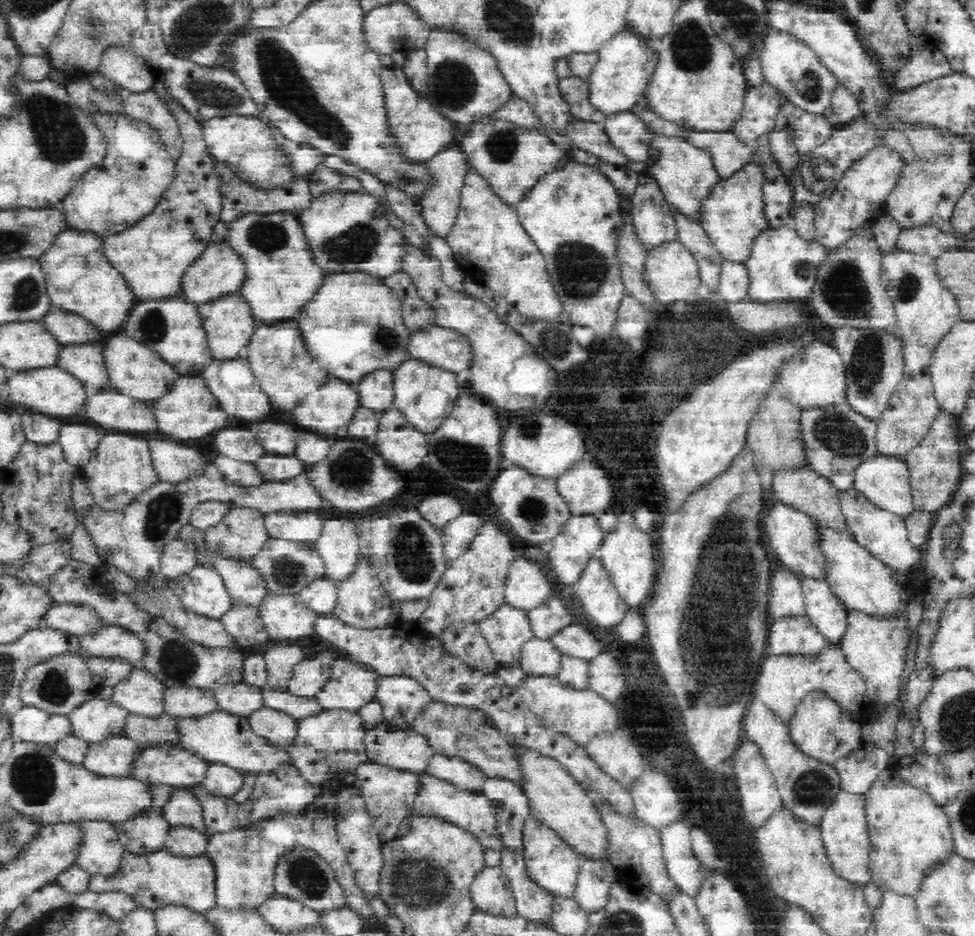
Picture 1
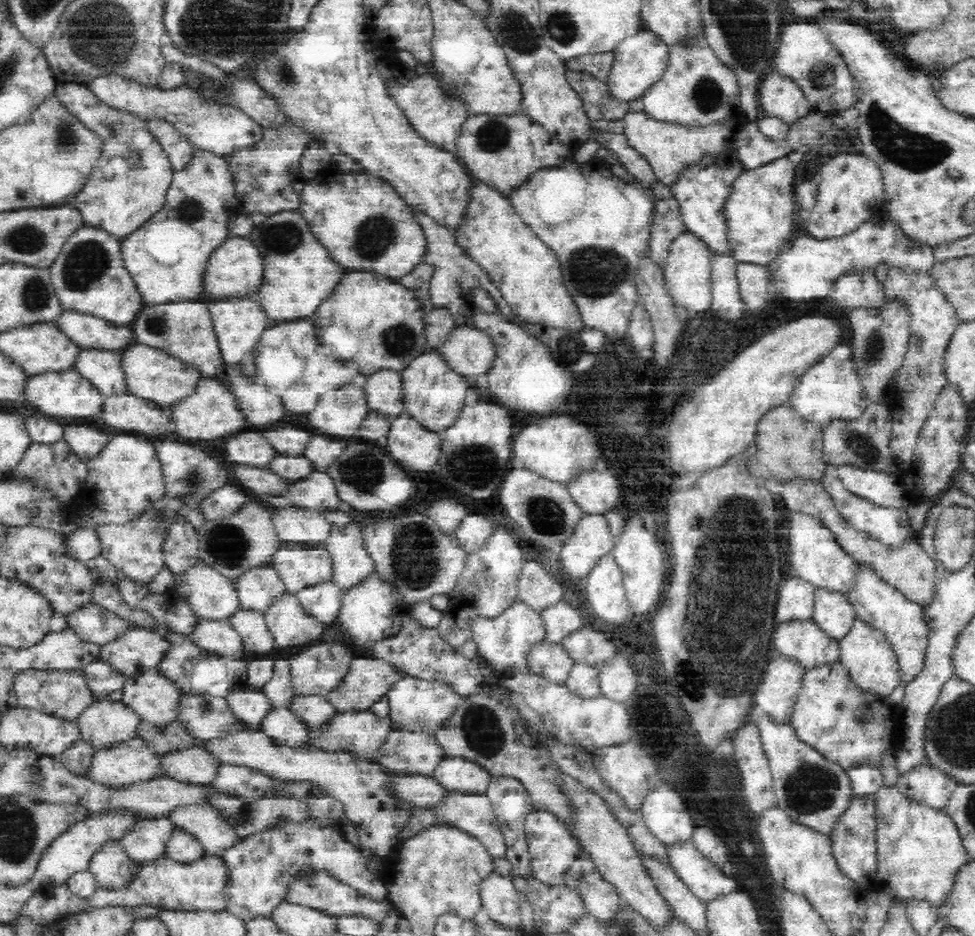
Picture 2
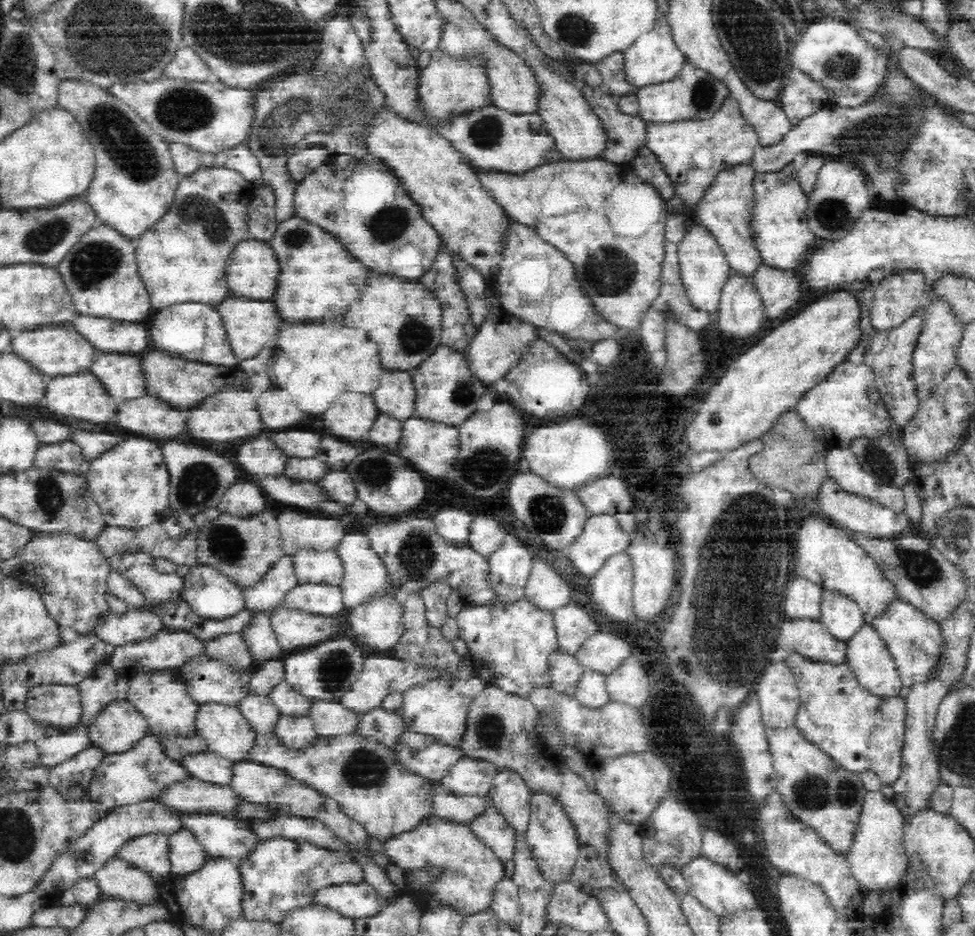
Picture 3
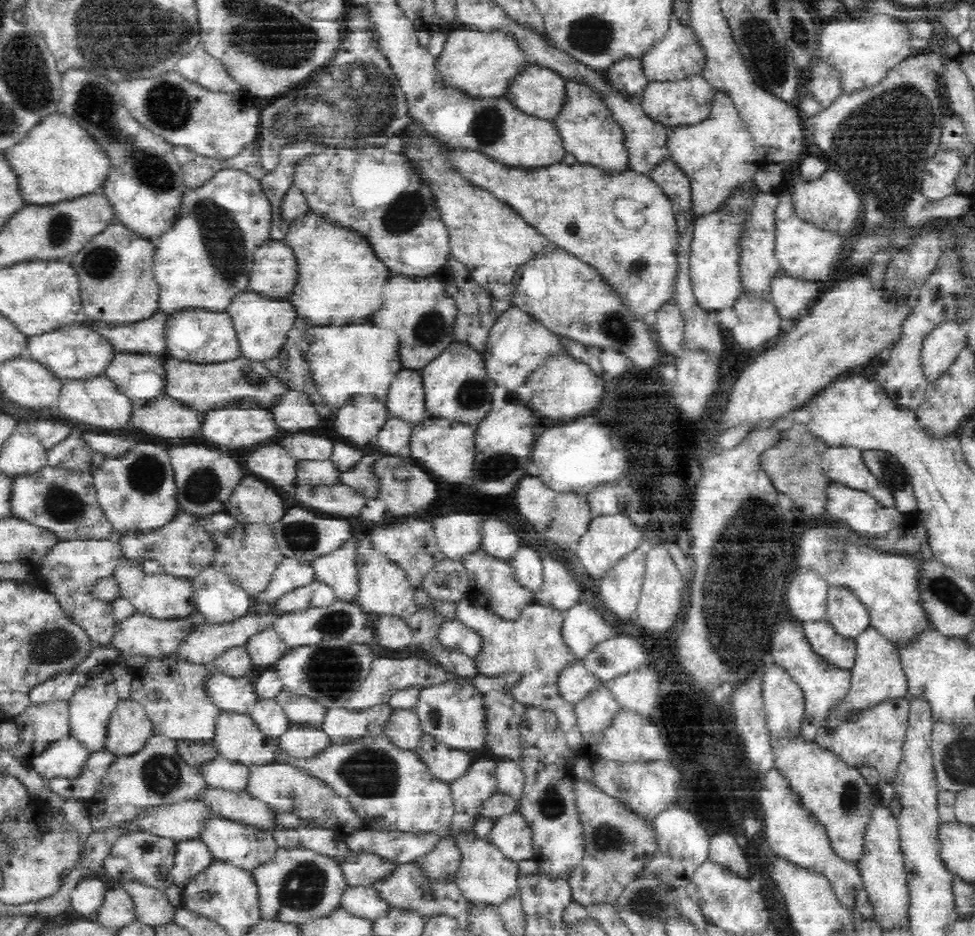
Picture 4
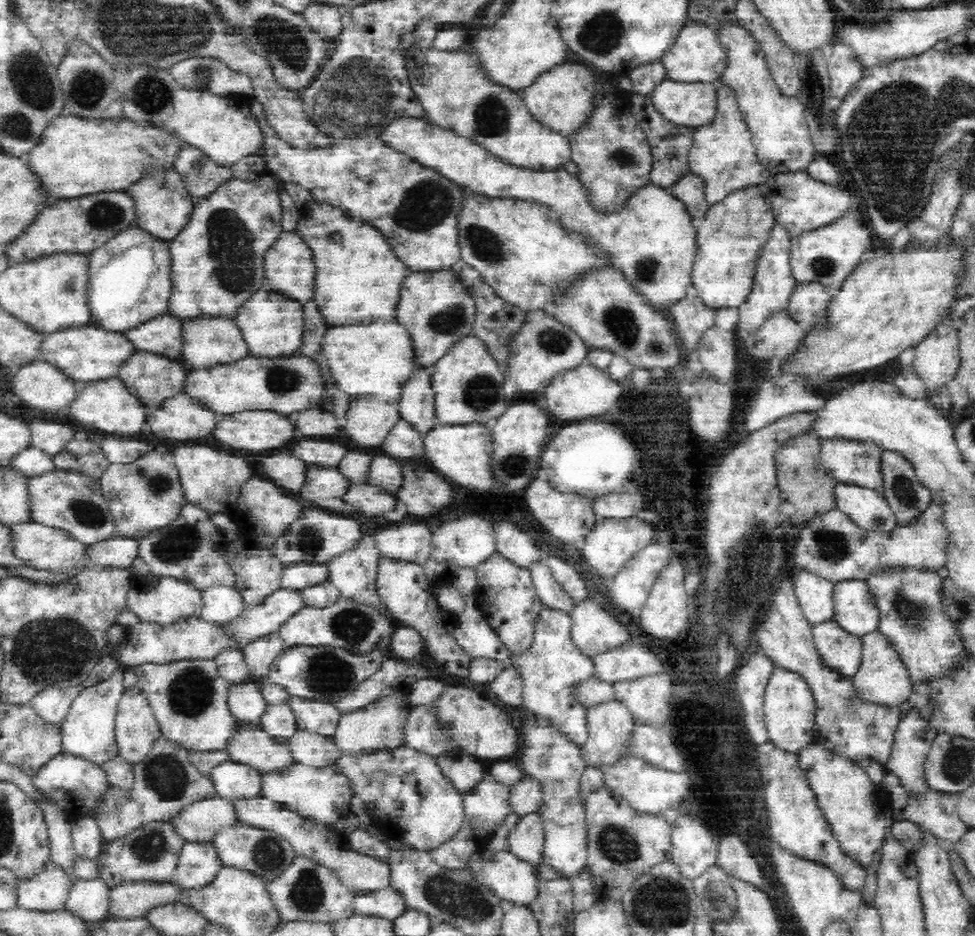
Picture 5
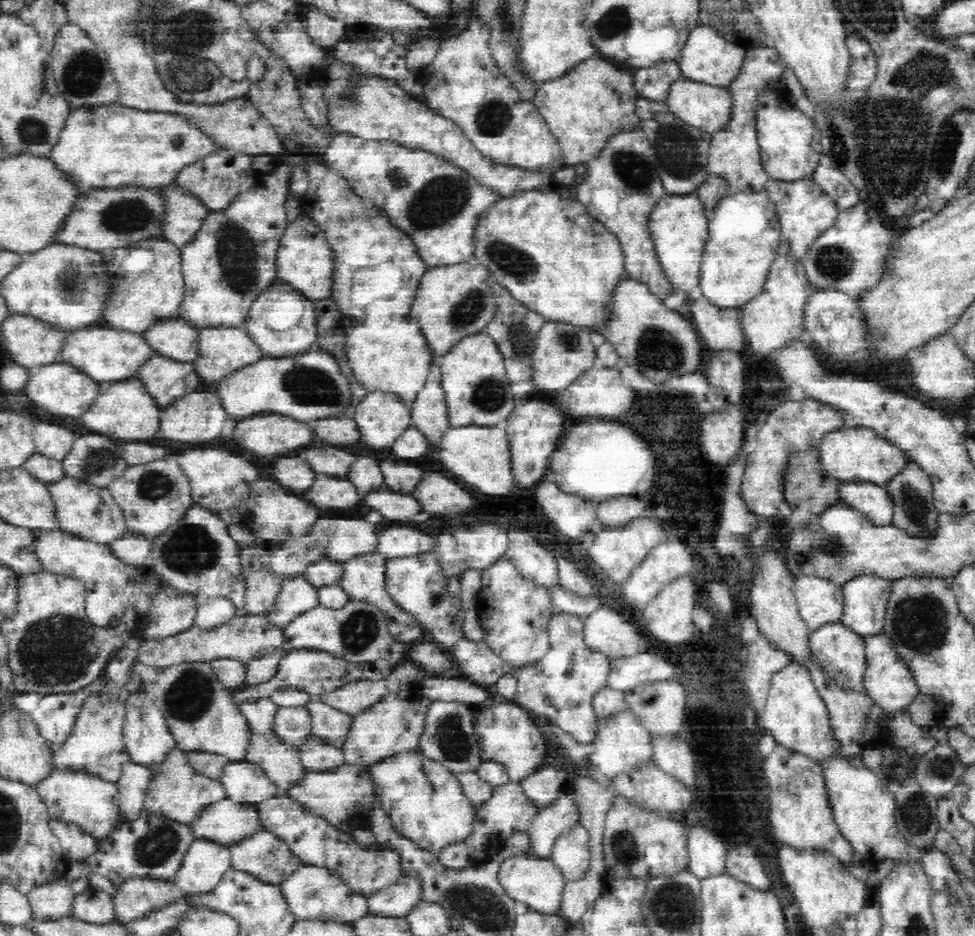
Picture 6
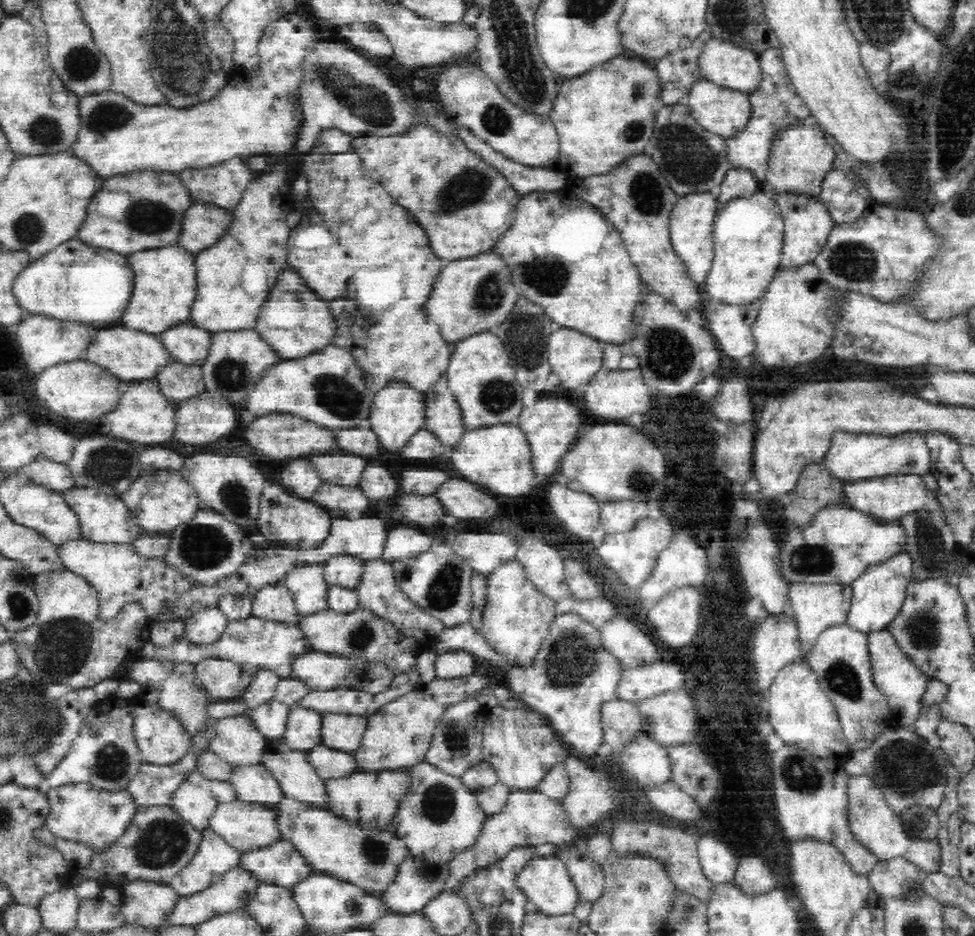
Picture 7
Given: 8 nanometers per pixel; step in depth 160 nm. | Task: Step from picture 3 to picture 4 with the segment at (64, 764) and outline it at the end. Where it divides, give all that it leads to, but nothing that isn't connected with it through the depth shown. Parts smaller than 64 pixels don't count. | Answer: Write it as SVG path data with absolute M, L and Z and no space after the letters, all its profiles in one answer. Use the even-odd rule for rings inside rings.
M105 748L90 751L80 765L77 775L73 777L56 775L46 779L47 785L62 798L86 803L92 798L96 782L114 757L115 755L110 754Z

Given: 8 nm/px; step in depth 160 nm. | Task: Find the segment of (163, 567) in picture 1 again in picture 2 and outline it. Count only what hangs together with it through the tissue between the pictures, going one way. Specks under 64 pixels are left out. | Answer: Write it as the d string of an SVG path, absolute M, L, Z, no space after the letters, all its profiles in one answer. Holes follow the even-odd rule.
M184 516L170 526L163 544L163 559L174 575L185 572L201 560L198 554L197 531L184 521Z

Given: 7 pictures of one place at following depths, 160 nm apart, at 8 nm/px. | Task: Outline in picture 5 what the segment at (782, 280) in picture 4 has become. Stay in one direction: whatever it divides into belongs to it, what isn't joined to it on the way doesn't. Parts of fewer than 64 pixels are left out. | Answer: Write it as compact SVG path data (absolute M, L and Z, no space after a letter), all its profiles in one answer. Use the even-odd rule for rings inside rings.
M796 282L788 295L785 309L796 322L811 327L821 317L823 306L830 297L822 283Z

